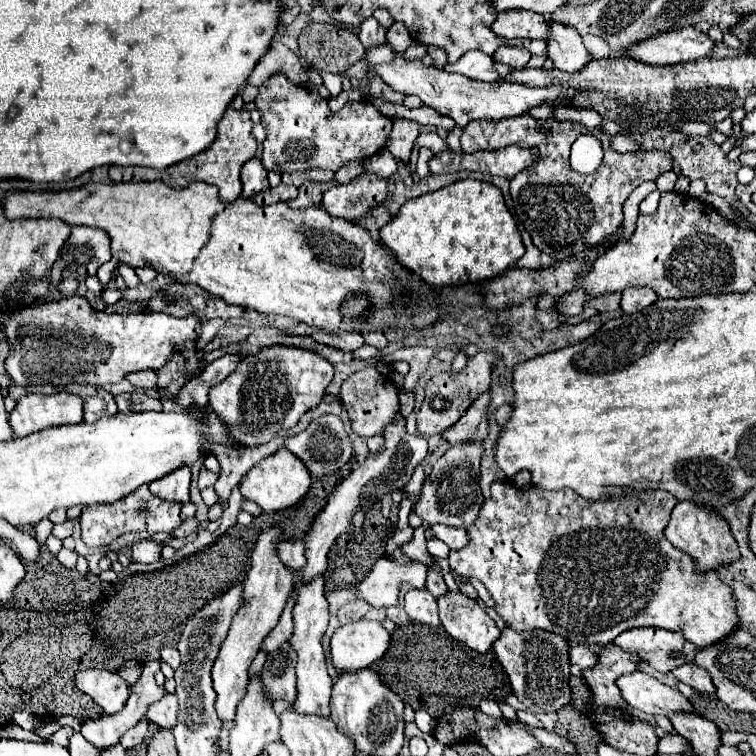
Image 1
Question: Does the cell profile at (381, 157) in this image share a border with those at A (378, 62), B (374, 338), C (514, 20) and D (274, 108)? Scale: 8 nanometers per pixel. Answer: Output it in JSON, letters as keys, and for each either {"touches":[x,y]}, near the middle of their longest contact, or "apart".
{"A":"apart","B":"apart","C":"apart","D":{"touches":[373,153]}}

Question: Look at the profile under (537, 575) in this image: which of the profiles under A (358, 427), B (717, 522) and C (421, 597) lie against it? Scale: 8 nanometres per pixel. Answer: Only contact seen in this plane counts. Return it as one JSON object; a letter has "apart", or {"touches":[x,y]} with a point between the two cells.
{"A":"apart","B":{"touches":[679,548]},"C":"apart"}

